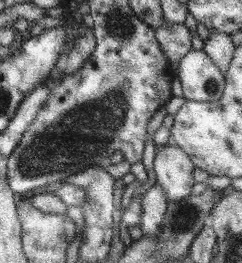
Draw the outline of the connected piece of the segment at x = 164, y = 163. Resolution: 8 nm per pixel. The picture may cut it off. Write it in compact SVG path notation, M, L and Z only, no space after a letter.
M166 143L156 150L154 168L156 182L162 186L169 201L192 194L195 166L189 155L176 144Z

